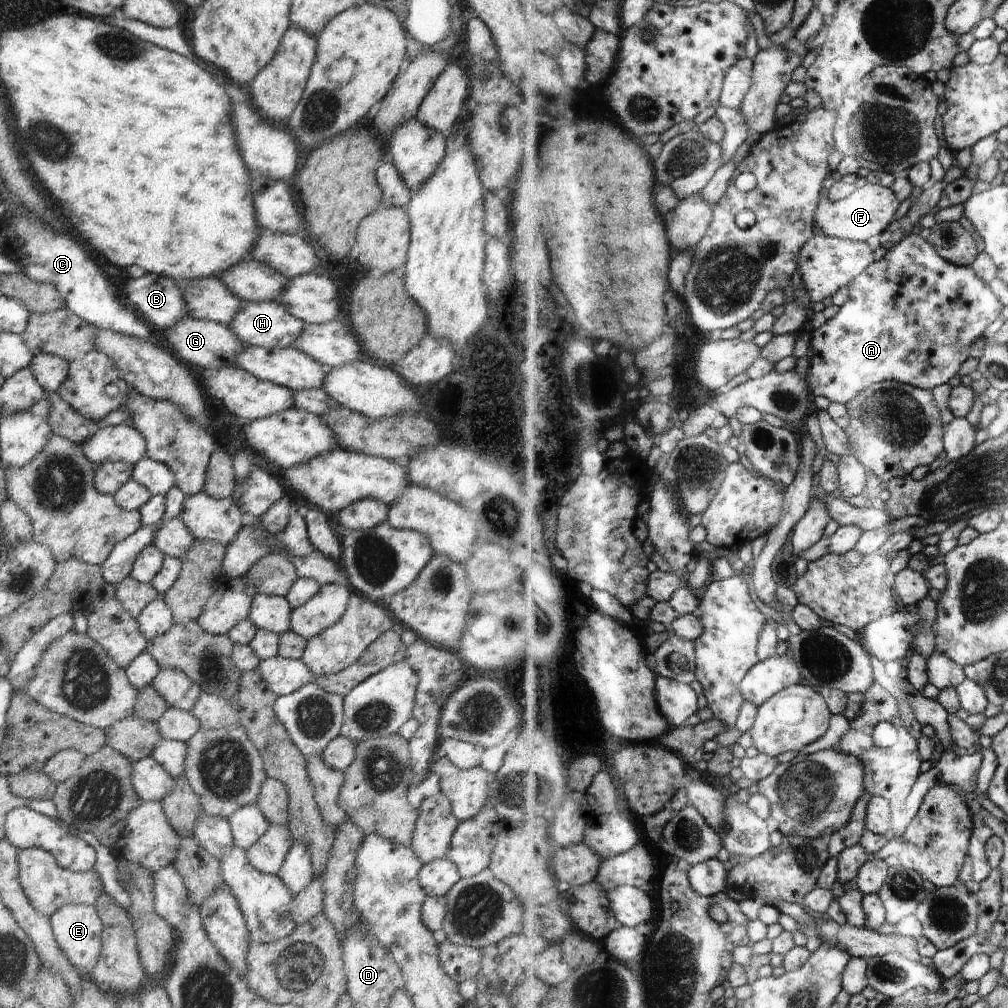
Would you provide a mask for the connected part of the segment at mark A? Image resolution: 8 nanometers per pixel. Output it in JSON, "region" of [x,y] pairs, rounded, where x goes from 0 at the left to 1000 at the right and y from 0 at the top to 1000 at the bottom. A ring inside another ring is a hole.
{"region":[[[907,231],[882,248],[875,258],[865,261],[851,280],[843,284],[843,290],[845,294],[833,312],[810,327],[804,366],[806,387],[812,393],[823,393],[823,397],[837,401],[861,387],[865,379],[877,377],[893,377],[913,385],[933,387],[935,381],[940,381],[952,371],[956,359],[964,353],[964,341],[978,331],[980,323],[984,323],[996,308],[990,292],[970,274],[966,264],[960,266],[942,260],[922,237]]]}

